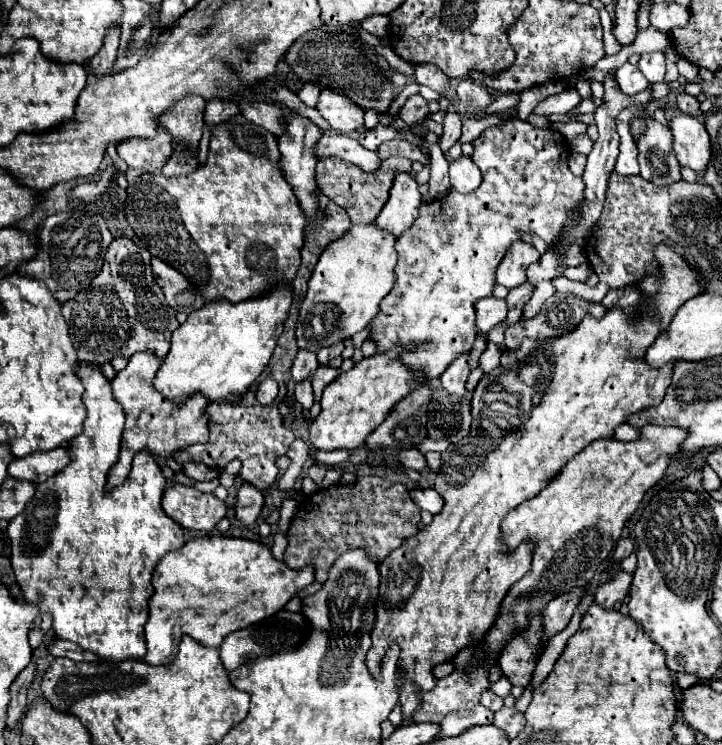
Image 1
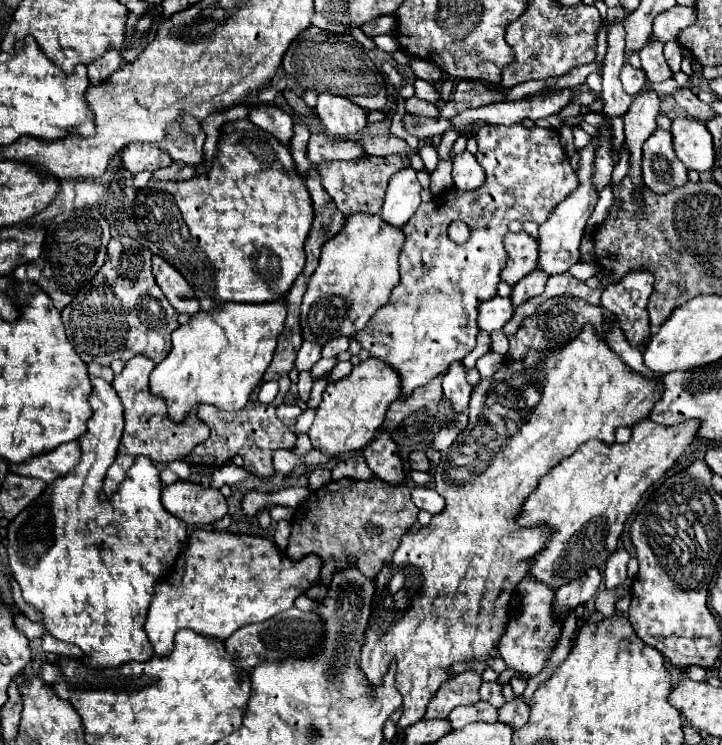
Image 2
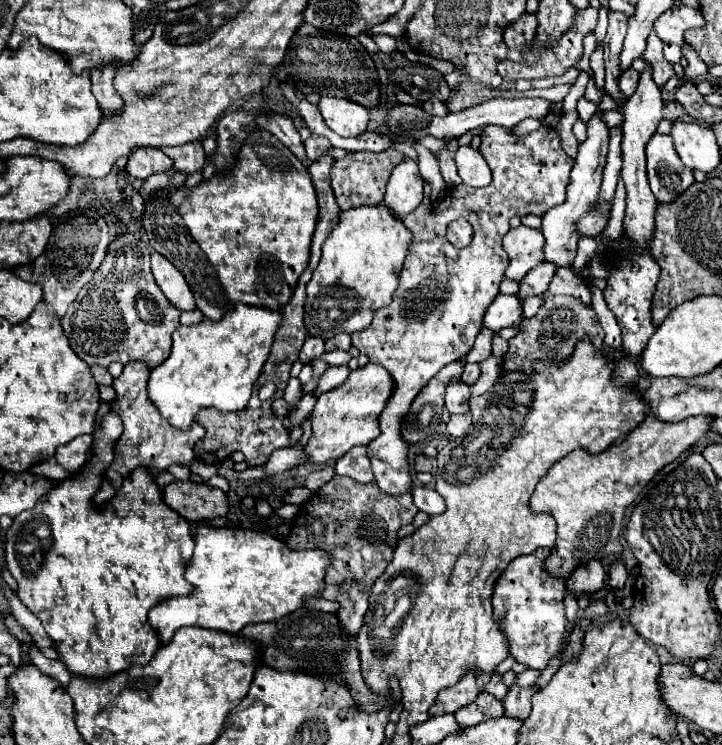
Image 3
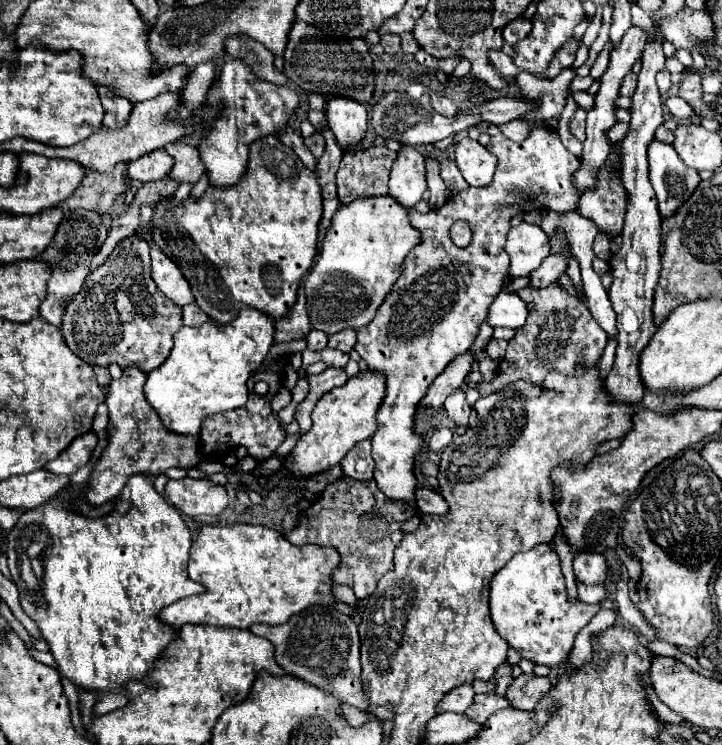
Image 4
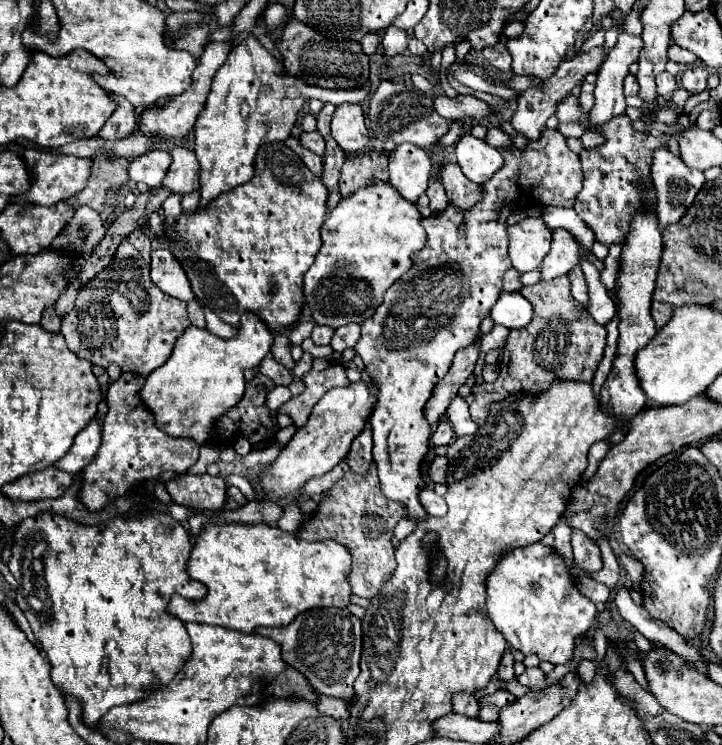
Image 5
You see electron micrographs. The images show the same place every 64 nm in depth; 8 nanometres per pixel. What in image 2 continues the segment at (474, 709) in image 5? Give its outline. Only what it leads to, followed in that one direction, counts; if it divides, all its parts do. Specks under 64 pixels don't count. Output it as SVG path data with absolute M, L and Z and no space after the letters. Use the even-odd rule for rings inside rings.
M462 672L456 674L448 684L442 684L432 704L428 704L426 718L446 718L456 706L470 706L480 700L478 688L482 684L480 674L476 672Z

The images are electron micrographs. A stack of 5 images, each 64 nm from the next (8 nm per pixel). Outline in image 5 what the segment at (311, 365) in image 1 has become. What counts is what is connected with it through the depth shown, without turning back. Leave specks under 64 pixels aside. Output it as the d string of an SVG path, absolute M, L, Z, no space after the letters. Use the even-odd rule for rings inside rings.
M316 326L314 332L312 332L312 340L316 344L330 344L332 334L334 334L334 328L330 328L330 326Z

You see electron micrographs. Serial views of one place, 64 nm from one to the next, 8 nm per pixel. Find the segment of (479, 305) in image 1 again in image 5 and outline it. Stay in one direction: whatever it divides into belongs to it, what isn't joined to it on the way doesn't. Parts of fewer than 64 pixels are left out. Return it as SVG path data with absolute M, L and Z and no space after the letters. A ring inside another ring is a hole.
M500 292L490 316L494 324L506 328L526 328L534 318L534 306L520 292Z

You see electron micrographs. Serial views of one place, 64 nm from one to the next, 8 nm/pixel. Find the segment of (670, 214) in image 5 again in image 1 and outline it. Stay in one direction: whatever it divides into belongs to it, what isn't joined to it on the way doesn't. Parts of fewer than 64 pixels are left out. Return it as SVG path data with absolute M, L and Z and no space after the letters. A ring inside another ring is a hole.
M652 118L644 136L638 140L638 162L640 176L654 186L662 188L682 180L682 166L672 152L672 132Z

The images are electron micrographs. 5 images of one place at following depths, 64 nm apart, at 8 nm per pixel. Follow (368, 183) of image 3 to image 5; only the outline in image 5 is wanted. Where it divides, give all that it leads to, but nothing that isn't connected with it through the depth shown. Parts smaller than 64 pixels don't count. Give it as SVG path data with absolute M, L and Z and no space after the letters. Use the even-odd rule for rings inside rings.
M366 152L360 156L348 156L340 174L340 194L348 196L370 180L388 180L388 152Z

